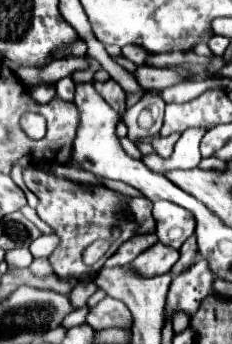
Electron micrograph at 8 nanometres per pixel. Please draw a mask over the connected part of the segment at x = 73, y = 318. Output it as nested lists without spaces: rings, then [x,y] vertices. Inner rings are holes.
[[[86,305],[86,307],[82,307],[82,309],[76,309],[74,313],[70,313],[66,319],[64,319],[64,327],[76,327],[76,325],[82,325],[82,323],[86,323],[86,315],[90,313],[90,307]]]

